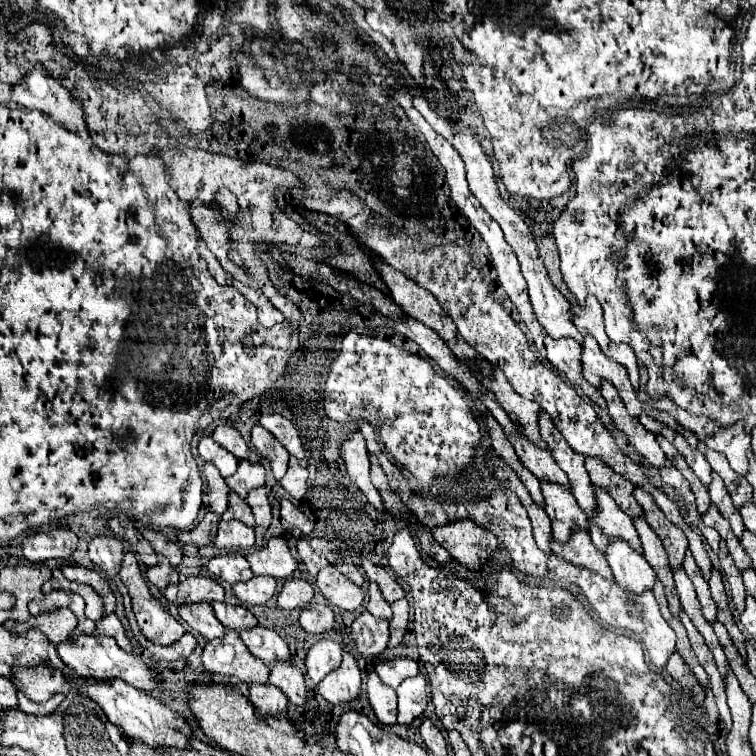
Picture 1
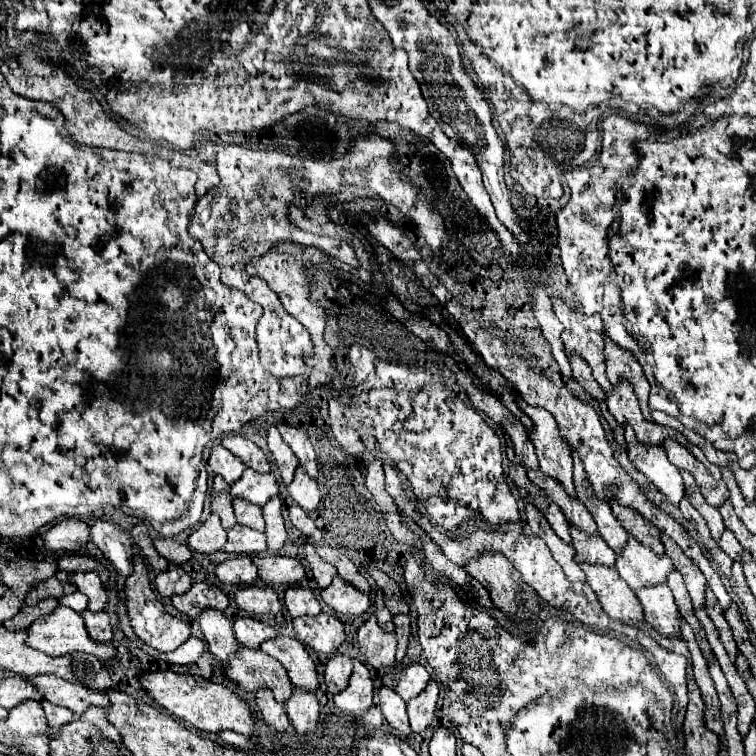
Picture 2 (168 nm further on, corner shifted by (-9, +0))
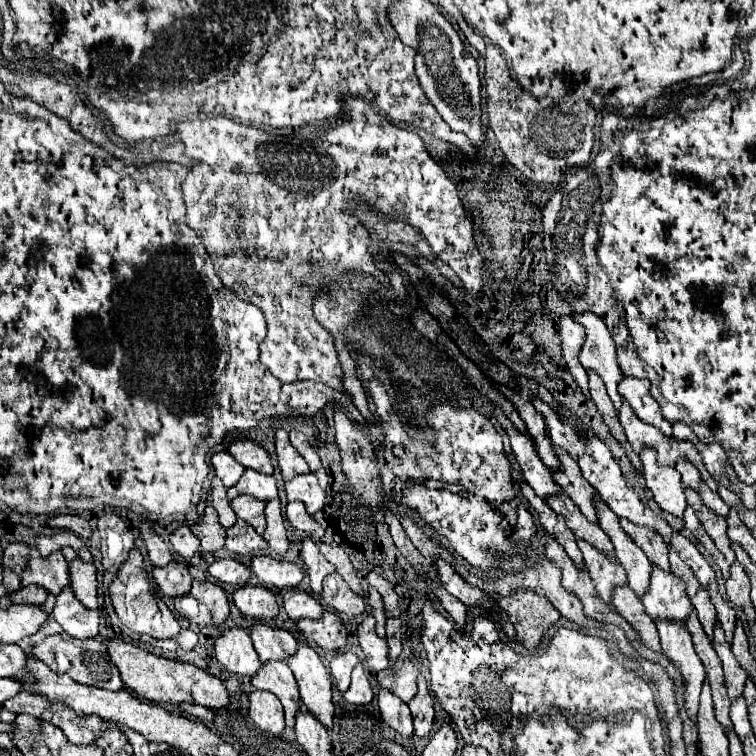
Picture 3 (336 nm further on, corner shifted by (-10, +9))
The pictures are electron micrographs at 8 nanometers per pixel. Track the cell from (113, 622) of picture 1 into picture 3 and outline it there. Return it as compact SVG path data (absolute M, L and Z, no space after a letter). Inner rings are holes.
M64 587L62 593L56 597L54 619L62 625L62 629L68 635L74 635L76 639L94 639L94 637L98 637L100 611L82 607L82 603L74 597L70 587Z

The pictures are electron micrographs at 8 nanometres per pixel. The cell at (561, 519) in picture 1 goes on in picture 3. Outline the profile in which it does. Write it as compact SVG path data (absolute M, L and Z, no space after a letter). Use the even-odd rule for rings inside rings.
M578 539L578 547L584 555L584 563L590 571L590 577L596 585L598 595L610 605L612 589L616 585L626 583L626 571L622 571L622 565L618 563L618 559L610 559L606 555L602 555L602 551L592 547L590 543L584 543L582 539Z

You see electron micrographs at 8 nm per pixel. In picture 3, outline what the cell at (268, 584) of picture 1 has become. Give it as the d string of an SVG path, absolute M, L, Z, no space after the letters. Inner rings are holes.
M242 585L234 591L234 603L250 619L274 619L278 615L276 593L266 587Z

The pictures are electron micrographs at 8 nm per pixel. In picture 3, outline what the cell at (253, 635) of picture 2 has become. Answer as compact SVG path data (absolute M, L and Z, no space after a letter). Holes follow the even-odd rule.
M256 621L252 627L248 627L248 635L252 637L254 649L262 663L272 659L284 661L286 655L296 651L296 639L282 627L272 627L268 623Z

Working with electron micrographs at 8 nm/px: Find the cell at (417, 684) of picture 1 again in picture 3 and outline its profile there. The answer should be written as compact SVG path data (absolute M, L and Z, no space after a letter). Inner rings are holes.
M424 675L418 677L418 693L412 697L412 701L408 703L412 717L414 717L414 733L416 735L428 735L434 723L434 697L428 689L428 683L424 679Z

